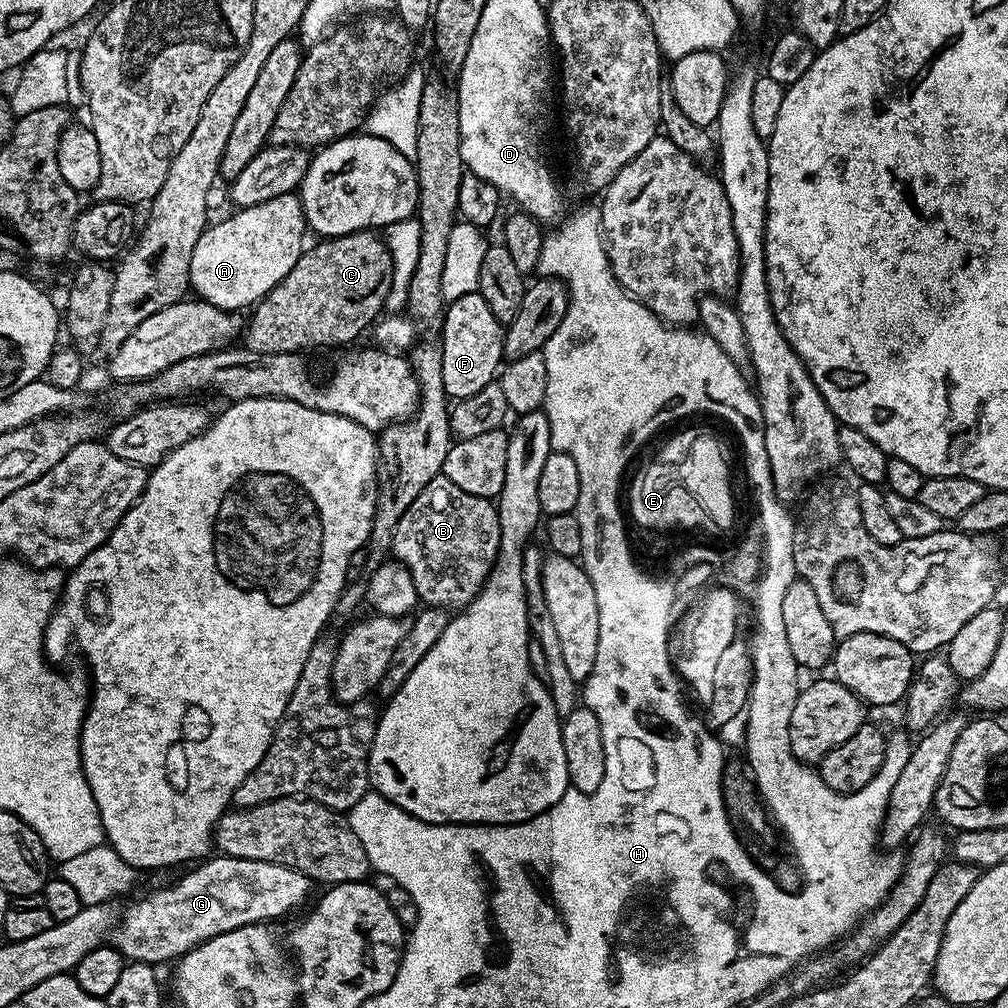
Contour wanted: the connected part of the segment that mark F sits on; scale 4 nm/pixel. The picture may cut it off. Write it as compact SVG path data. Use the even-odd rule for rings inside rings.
M479 291L462 294L462 298L445 307L438 343L442 350L444 393L449 398L453 401L470 398L470 394L478 394L482 386L497 379L504 360L504 329L505 325L494 318L494 310L486 306L486 298L482 298Z

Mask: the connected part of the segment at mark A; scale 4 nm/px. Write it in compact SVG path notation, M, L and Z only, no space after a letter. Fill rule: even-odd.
M297 193L276 196L258 205L237 209L234 215L207 227L195 243L190 260L189 287L199 299L228 311L250 308L274 288L294 268L305 251L304 234L308 232L304 207Z

